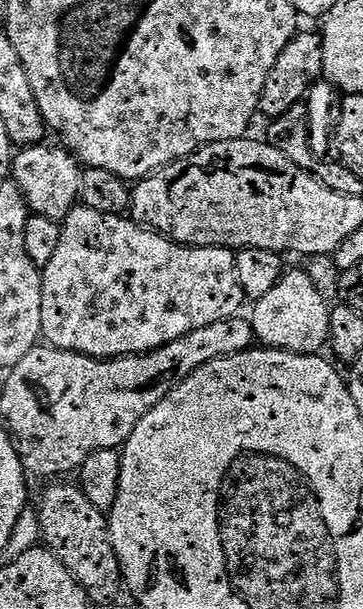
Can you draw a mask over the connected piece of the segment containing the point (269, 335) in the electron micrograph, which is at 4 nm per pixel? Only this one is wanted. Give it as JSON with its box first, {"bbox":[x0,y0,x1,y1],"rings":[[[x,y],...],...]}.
{"bbox":[250,269,330,354],"rings":[[[289,269],[278,280],[278,284],[274,284],[274,288],[270,288],[270,292],[266,292],[266,296],[255,299],[256,306],[250,313],[250,321],[255,341],[261,347],[269,350],[285,350],[291,354],[320,354],[321,351],[329,345],[330,342],[330,302],[320,295],[320,290],[316,287],[316,282],[304,270]]]}

